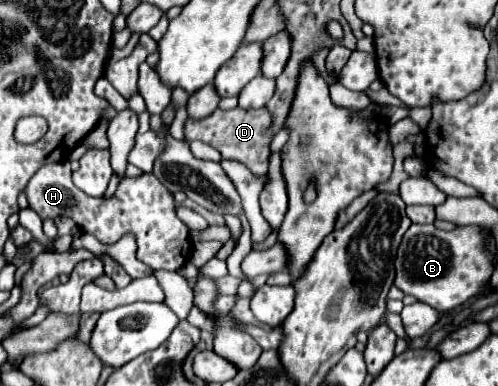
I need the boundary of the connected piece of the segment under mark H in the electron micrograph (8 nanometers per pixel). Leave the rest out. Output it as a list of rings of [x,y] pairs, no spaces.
[[[69,161],[43,165],[25,187],[29,209],[39,217],[71,217],[83,233],[97,237],[101,243],[117,243],[123,235],[133,233],[137,241],[137,259],[151,269],[181,269],[191,253],[191,239],[187,225],[175,213],[173,193],[159,183],[155,175],[141,175],[137,179],[125,177],[111,199],[93,199],[77,189],[71,181]]]

